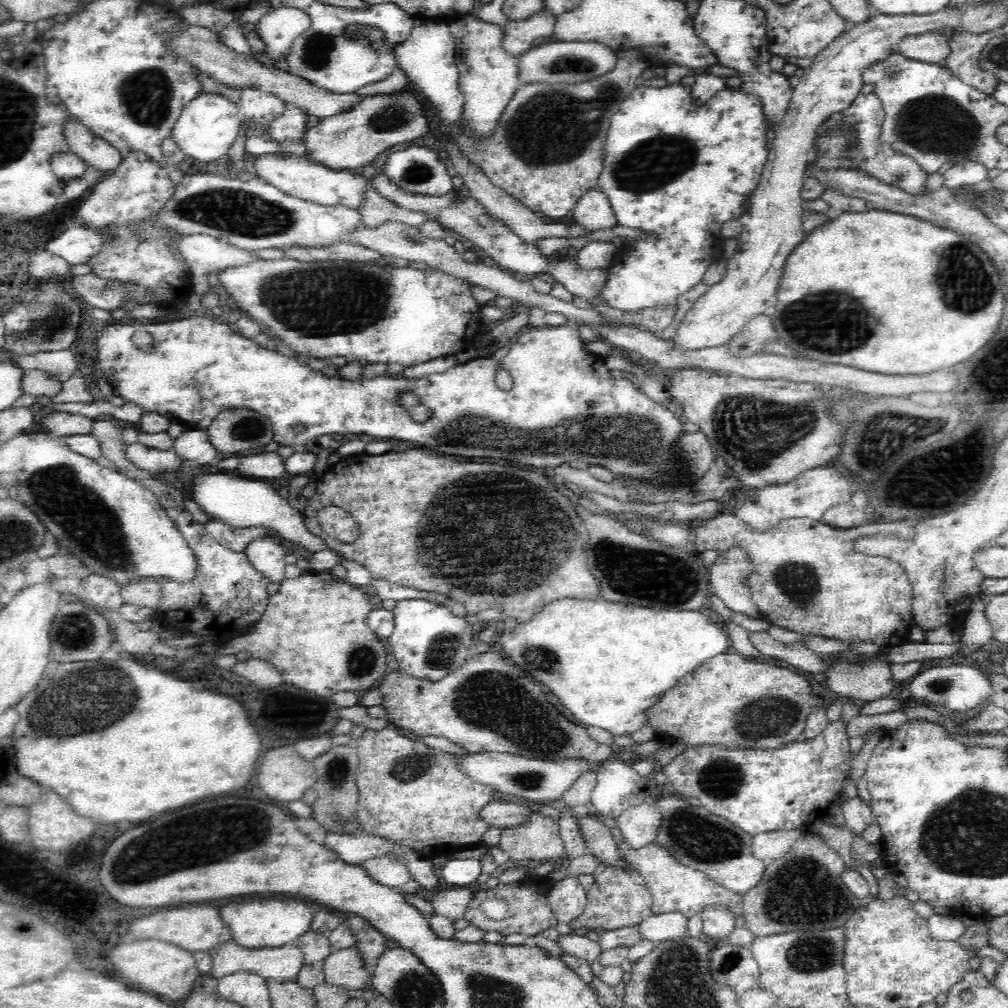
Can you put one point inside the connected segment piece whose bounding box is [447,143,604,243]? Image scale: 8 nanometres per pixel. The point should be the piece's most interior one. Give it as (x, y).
(501, 206)

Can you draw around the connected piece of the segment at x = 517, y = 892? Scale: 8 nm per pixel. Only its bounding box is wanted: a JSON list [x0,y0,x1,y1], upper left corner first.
[463,874,557,936]

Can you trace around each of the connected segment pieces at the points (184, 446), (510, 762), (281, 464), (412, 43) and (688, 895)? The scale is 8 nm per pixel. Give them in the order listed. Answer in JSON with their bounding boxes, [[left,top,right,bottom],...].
[[174,428,218,465],[466,752,590,803],[238,451,287,481],[395,17,465,124],[622,840,743,918]]

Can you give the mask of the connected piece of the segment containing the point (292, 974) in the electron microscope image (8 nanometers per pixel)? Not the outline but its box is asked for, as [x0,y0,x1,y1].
[208,938,305,982]

